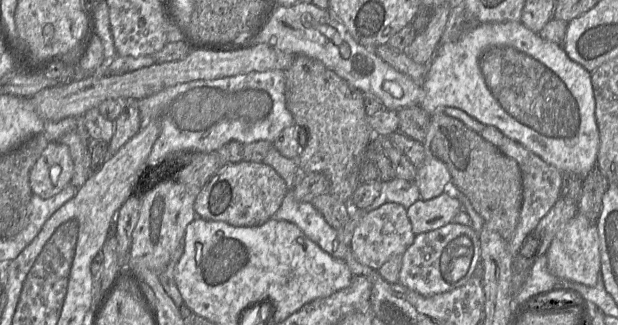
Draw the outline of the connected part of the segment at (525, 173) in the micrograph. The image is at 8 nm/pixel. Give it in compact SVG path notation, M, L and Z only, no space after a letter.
M485 126L480 136L495 146L501 153L514 159L522 174L522 205L519 221L512 236L507 240L508 251L513 257L527 240L529 235L536 229L540 220L547 215L553 205L561 197L562 172L556 167L548 164L539 156L510 139L493 126Z

